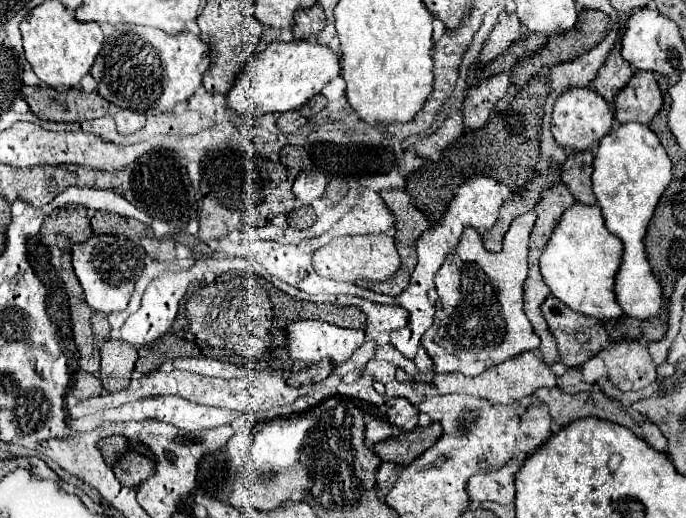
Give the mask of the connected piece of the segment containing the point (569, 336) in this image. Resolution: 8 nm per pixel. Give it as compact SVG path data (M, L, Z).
M549 295L545 299L545 303L541 305L541 311L543 311L543 317L545 317L547 325L549 325L551 335L557 341L559 361L565 363L567 367L581 367L587 359L595 357L597 351L601 351L603 347L609 345L609 337L607 337L607 333L605 333L605 329L603 329L603 325L601 325L599 319L575 313L573 309L569 309L567 305L563 305L557 297Z

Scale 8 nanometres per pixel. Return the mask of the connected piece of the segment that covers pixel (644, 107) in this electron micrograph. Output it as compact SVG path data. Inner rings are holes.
M635 71L631 81L615 95L615 119L619 123L649 123L661 109L663 97L651 71Z

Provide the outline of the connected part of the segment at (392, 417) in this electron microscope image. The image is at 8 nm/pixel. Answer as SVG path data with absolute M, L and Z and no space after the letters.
M393 399L393 403L387 409L389 423L403 429L403 431L415 429L417 427L417 417L419 417L417 407L411 405L407 399Z

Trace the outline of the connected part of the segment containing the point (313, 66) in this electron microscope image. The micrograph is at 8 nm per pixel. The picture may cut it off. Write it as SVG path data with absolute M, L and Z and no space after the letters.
M315 39L307 41L275 41L267 45L265 51L257 53L253 61L243 69L241 77L235 81L227 95L231 109L259 117L263 113L283 113L299 109L307 99L321 93L321 89L341 73L341 55L321 45Z

